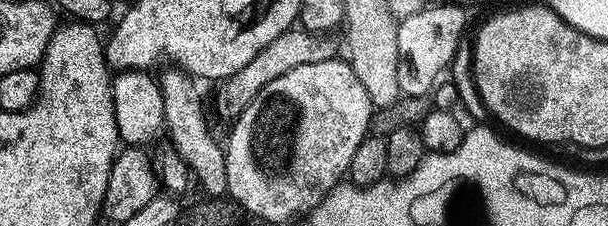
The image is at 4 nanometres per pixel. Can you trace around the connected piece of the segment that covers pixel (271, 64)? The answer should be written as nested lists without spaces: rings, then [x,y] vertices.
[[[293,27],[287,29],[282,35],[278,35],[278,39],[274,39],[274,43],[262,47],[262,51],[258,51],[258,55],[254,55],[254,59],[250,59],[250,63],[246,63],[246,67],[242,67],[242,71],[219,82],[217,89],[220,90],[216,93],[217,115],[225,123],[231,123],[242,115],[242,111],[246,111],[246,107],[250,107],[250,103],[256,98],[258,91],[262,91],[262,87],[266,87],[266,83],[274,83],[274,79],[286,75],[286,71],[294,71],[294,67],[306,67],[306,63],[333,60],[334,53],[324,41],[327,40],[323,36],[308,33],[303,27]]]

